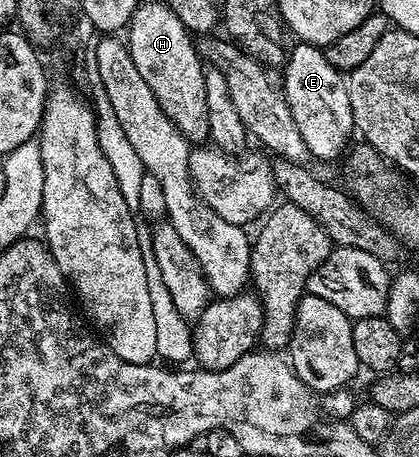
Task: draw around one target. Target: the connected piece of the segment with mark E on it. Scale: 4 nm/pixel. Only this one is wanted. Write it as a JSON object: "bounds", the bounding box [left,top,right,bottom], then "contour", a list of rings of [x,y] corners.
{"bounds":[281,42,355,161],"contour":[[[298,42],[292,46],[284,63],[281,85],[290,112],[305,140],[312,158],[323,161],[340,157],[350,146],[351,135],[355,133],[352,105],[349,101],[348,87],[344,74],[330,65],[326,52],[311,43]]]}

